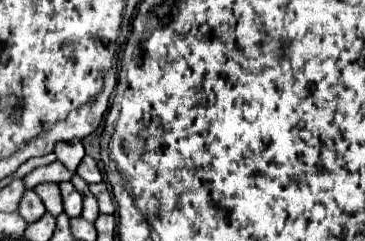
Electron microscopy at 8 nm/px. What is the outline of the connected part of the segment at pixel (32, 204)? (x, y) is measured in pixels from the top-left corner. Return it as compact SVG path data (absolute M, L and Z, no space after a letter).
M26 190L22 200L20 200L20 206L18 206L18 214L28 222L36 222L42 218L44 214L44 204L40 202L40 196L34 192L34 190Z

